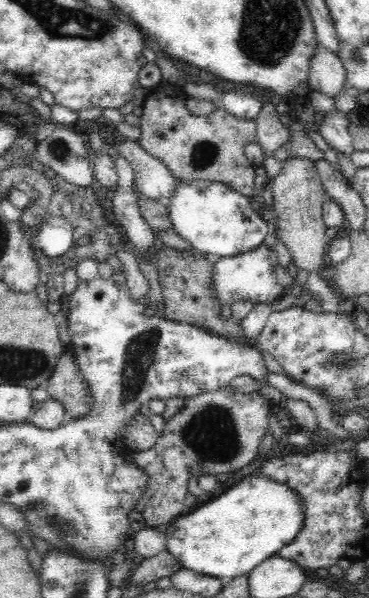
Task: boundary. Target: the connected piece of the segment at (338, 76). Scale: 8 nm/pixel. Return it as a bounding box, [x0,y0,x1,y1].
[308,45,346,101]

